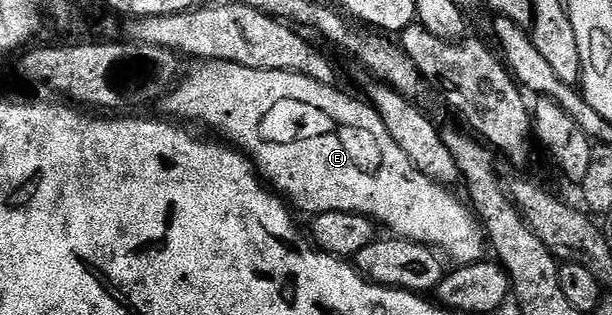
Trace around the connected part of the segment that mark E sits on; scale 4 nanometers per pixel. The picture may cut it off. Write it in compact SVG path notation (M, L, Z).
M202 61L188 75L189 71L165 96L169 114L175 120L191 119L219 131L214 133L245 153L259 176L295 208L310 211L311 216L323 215L325 211L366 215L375 224L383 223L391 236L423 243L447 260L455 259L453 262L458 265L476 263L483 258L482 250L487 250L488 243L473 210L450 192L453 190L432 181L408 161L408 153L392 141L388 129L384 129L384 121L369 102L353 99L338 87L329 87L303 75L248 69L235 63Z

